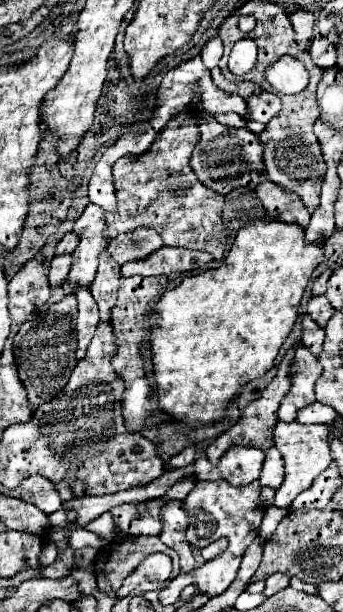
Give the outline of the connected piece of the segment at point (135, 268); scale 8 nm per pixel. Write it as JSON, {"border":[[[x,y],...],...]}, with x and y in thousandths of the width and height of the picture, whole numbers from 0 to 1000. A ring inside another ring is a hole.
{"border":[[[472,404],[455,407],[455,413],[420,420],[420,426],[373,426],[356,433],[350,449],[385,453],[385,449],[478,449],[496,459],[525,456],[531,449],[554,443],[595,440],[601,430],[612,430],[624,420],[595,410],[548,410],[525,404]]]}

